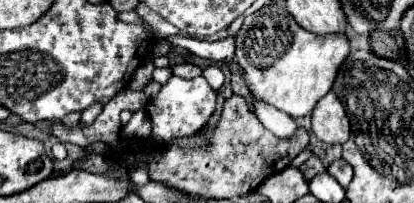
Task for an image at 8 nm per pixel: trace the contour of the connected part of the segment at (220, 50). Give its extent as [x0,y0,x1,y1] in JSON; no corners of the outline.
[164,34,234,62]

